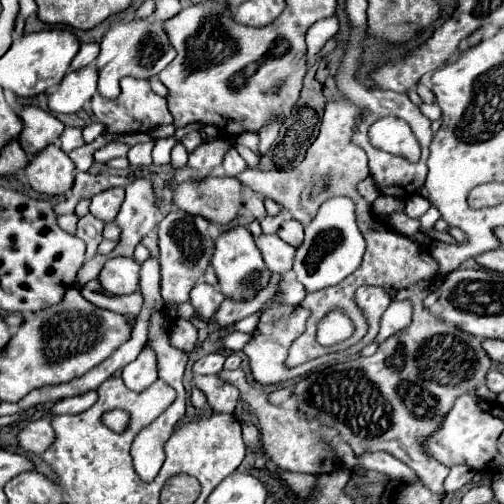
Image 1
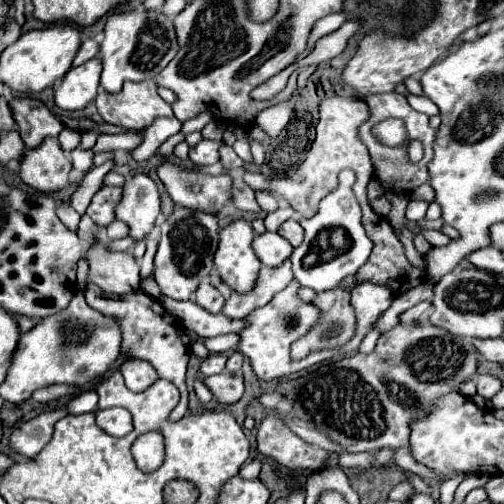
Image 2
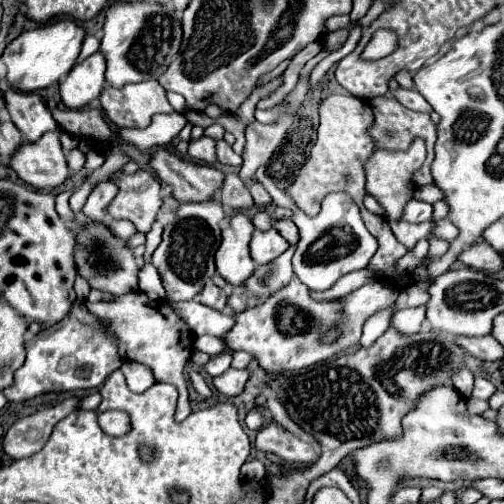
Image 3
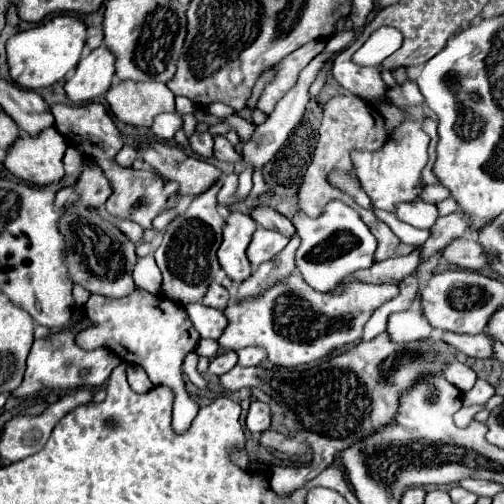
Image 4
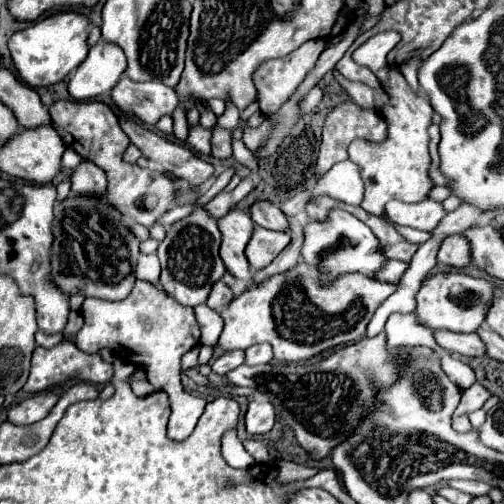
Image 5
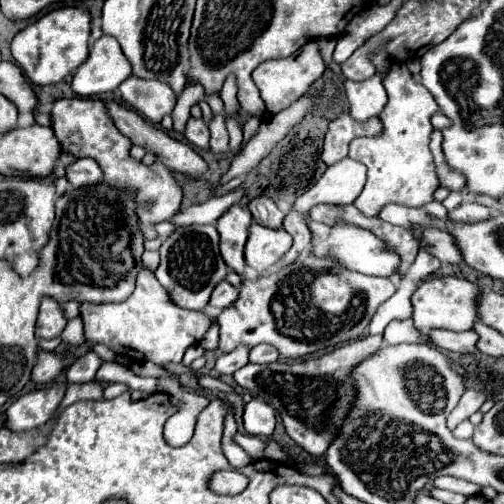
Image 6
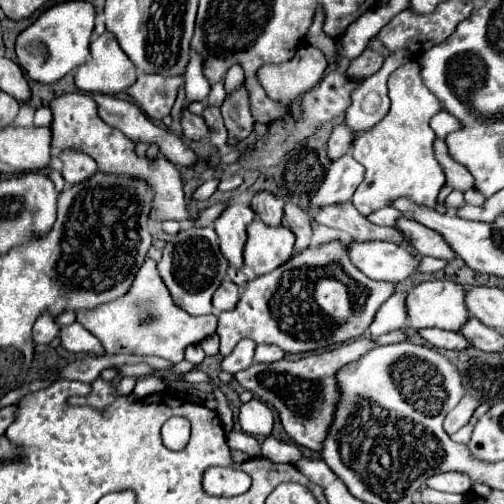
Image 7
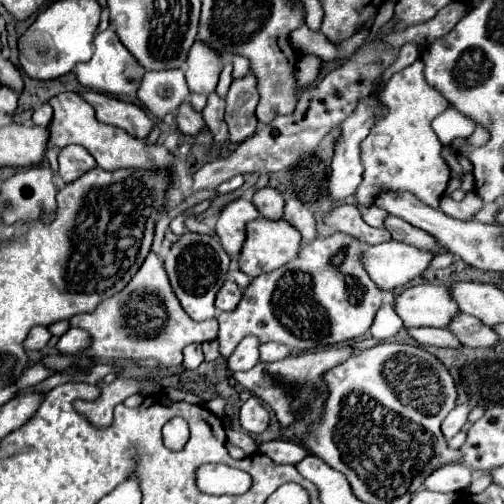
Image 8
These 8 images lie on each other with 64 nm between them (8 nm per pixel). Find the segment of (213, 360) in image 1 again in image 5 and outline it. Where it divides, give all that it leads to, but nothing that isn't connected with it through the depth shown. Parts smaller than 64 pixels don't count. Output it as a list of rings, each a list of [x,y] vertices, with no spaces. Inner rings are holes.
[[[244,350],[224,352],[224,354],[212,364],[212,372],[216,372],[216,374],[228,374],[230,370],[238,368],[240,364],[244,364]]]

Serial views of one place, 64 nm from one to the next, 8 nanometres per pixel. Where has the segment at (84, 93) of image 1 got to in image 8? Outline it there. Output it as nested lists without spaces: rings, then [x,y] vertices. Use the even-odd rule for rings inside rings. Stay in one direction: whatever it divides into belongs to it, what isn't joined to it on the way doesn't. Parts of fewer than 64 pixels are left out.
[[[112,28],[100,32],[94,38],[94,56],[76,66],[76,76],[78,82],[88,88],[88,90],[96,90],[96,92],[106,92],[112,96],[136,96],[136,90],[142,84],[144,78],[144,66],[130,54],[130,50],[120,42],[120,38],[116,36],[116,32]]]

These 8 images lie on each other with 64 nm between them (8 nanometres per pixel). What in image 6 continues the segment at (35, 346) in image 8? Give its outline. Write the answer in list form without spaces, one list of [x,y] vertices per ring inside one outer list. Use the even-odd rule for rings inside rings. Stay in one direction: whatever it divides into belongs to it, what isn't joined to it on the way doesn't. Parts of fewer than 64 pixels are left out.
[[[44,298],[36,322],[36,338],[52,340],[62,334],[64,326],[66,326],[66,318],[62,314],[60,304],[56,304],[56,300],[52,298]]]

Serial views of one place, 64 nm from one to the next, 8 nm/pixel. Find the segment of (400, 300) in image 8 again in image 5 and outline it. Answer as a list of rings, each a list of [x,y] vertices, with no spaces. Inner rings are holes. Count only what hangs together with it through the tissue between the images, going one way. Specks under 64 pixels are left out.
[[[436,274],[428,278],[422,288],[416,294],[416,318],[422,326],[428,326],[432,330],[444,328],[452,332],[476,332],[476,328],[482,324],[486,308],[490,300],[494,298],[496,290],[488,280],[472,278],[466,274]]]

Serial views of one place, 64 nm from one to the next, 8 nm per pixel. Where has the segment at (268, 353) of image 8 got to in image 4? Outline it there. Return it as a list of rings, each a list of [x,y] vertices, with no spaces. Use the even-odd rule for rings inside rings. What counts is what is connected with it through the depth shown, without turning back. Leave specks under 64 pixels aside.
[[[250,346],[250,348],[242,348],[238,352],[238,364],[240,366],[258,366],[264,360],[266,360],[266,350],[264,348]]]

